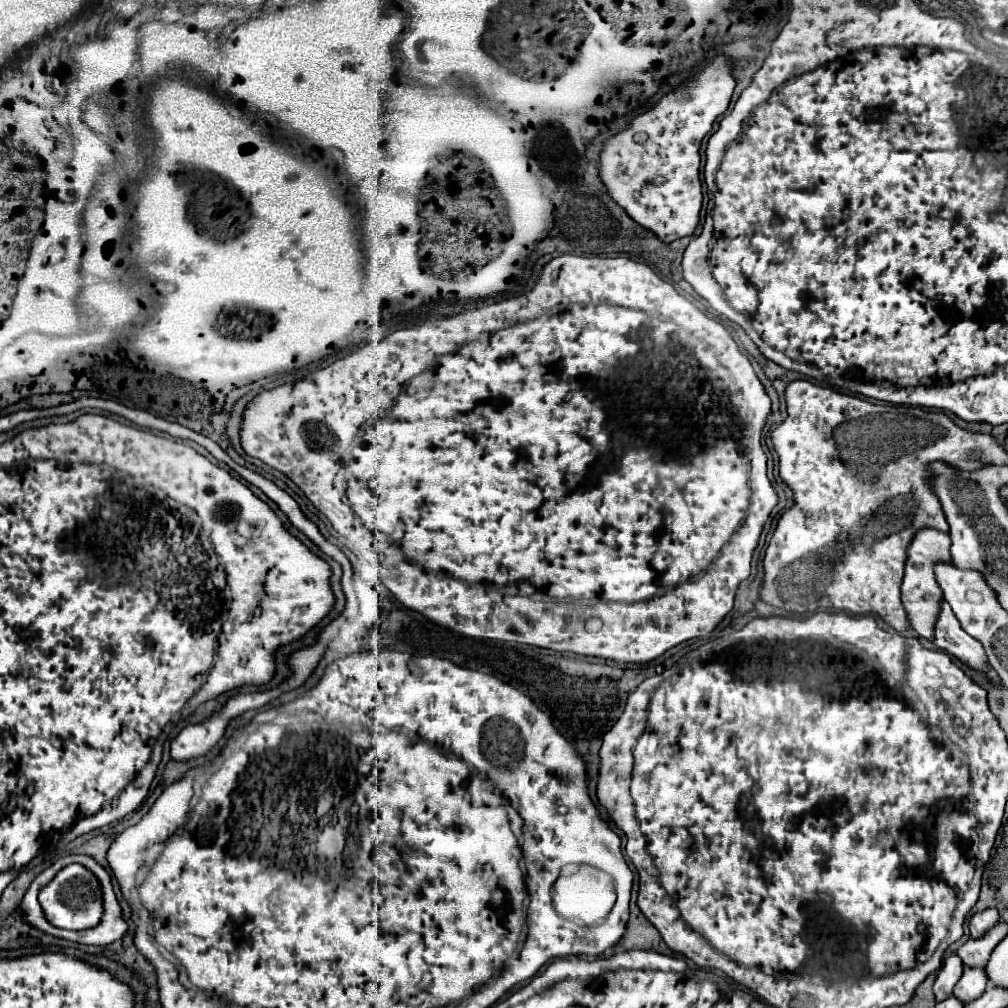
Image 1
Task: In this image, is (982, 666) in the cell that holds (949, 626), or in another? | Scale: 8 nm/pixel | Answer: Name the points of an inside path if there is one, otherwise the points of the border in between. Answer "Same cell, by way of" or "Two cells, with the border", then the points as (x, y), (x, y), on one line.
Same cell, by way of (963, 645)

